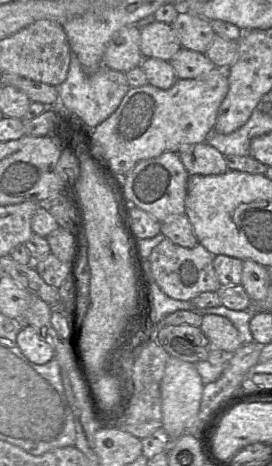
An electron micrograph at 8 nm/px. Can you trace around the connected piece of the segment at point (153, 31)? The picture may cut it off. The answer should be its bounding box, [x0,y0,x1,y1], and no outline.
[140,21,182,60]

